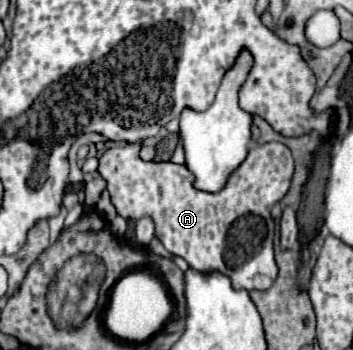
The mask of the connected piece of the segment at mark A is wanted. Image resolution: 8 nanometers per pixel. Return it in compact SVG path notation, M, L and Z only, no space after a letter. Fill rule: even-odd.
M125 143L107 149L99 157L97 171L107 181L107 191L111 195L111 203L115 205L117 213L129 221L139 221L141 217L153 219L155 237L165 245L169 253L183 257L195 271L227 275L235 289L247 289L247 291L269 289L277 279L277 263L273 257L275 221L271 217L271 207L279 199L283 199L291 187L293 179L291 151L283 143L253 145L245 161L229 175L227 185L217 193L207 193L193 185L195 175L187 169L187 165L159 165L155 161L143 161L139 157L139 149L141 143Z

